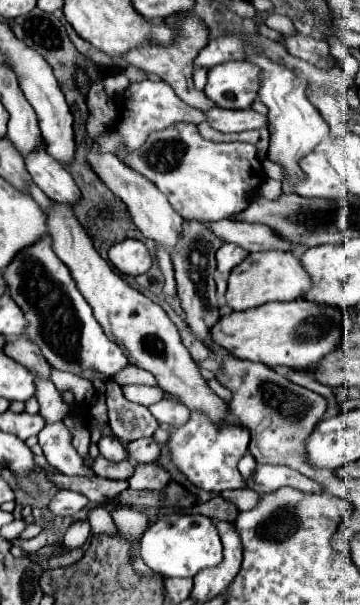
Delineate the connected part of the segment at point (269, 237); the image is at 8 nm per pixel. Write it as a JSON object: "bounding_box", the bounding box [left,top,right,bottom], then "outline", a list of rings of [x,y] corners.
{"bounding_box":[205,219,297,253],"outline":[[[223,219],[223,221],[215,221],[215,223],[205,223],[205,227],[215,237],[219,237],[223,243],[235,243],[249,253],[269,251],[269,249],[291,249],[291,251],[297,249],[297,247],[287,247],[287,243],[283,243],[283,239],[279,239],[265,225]]]}

